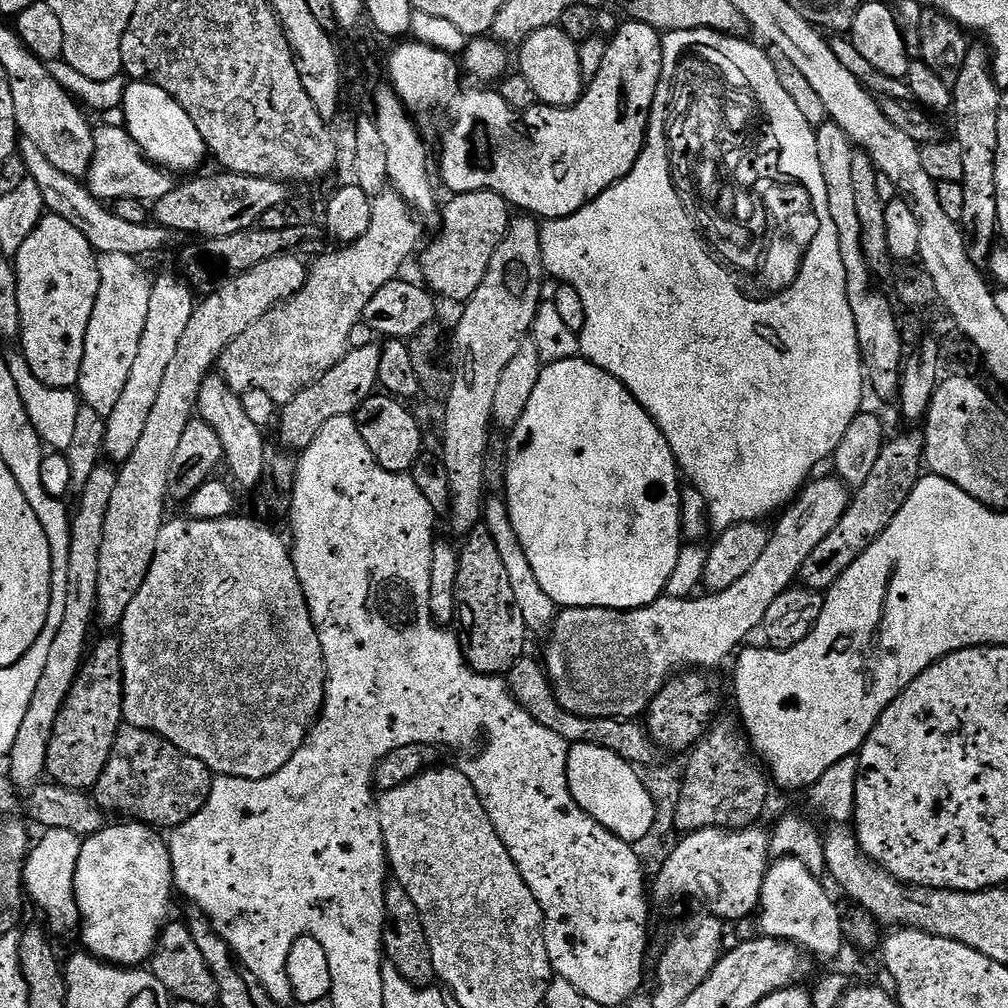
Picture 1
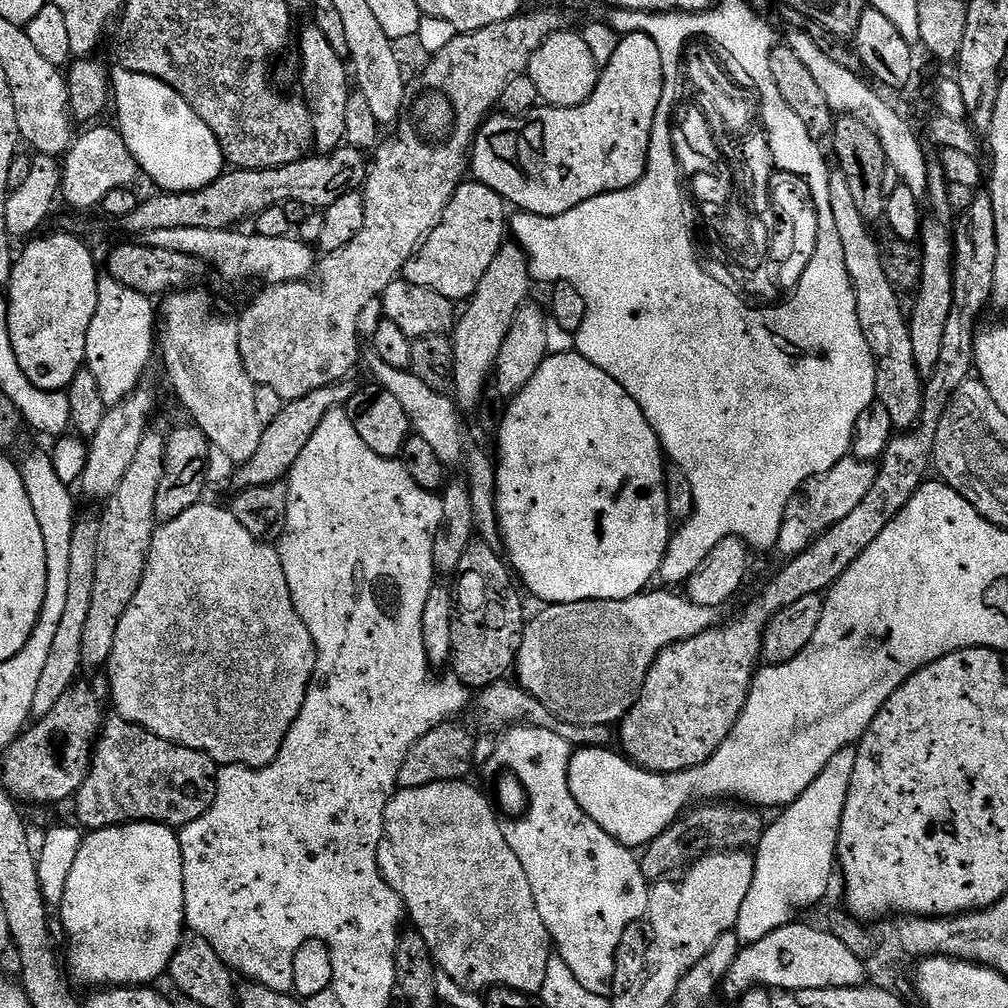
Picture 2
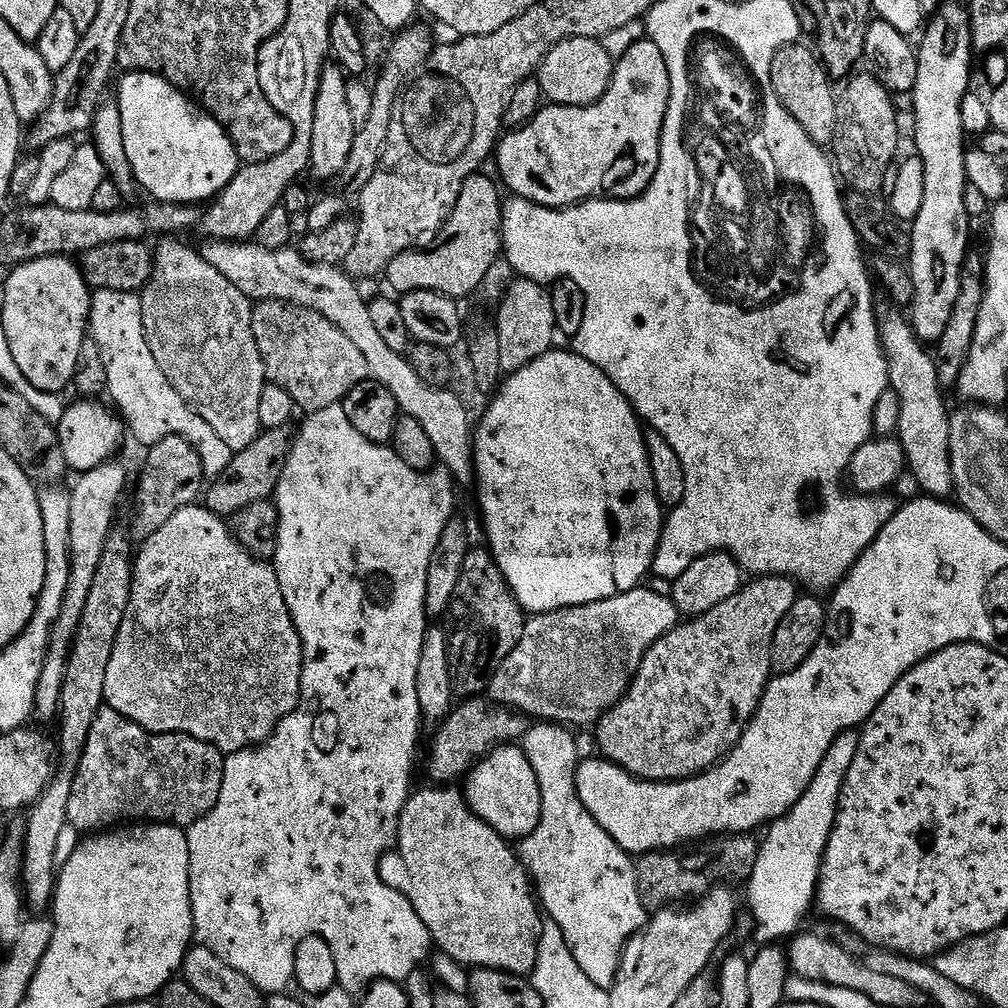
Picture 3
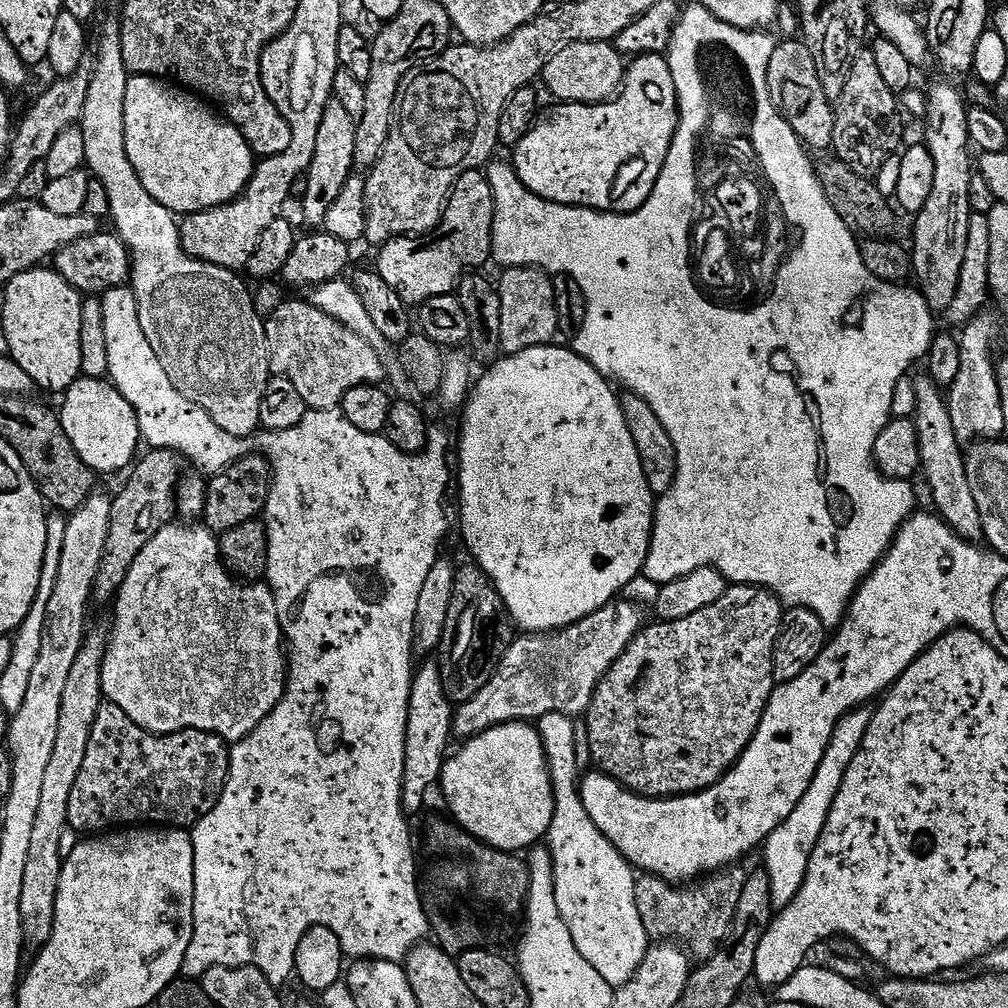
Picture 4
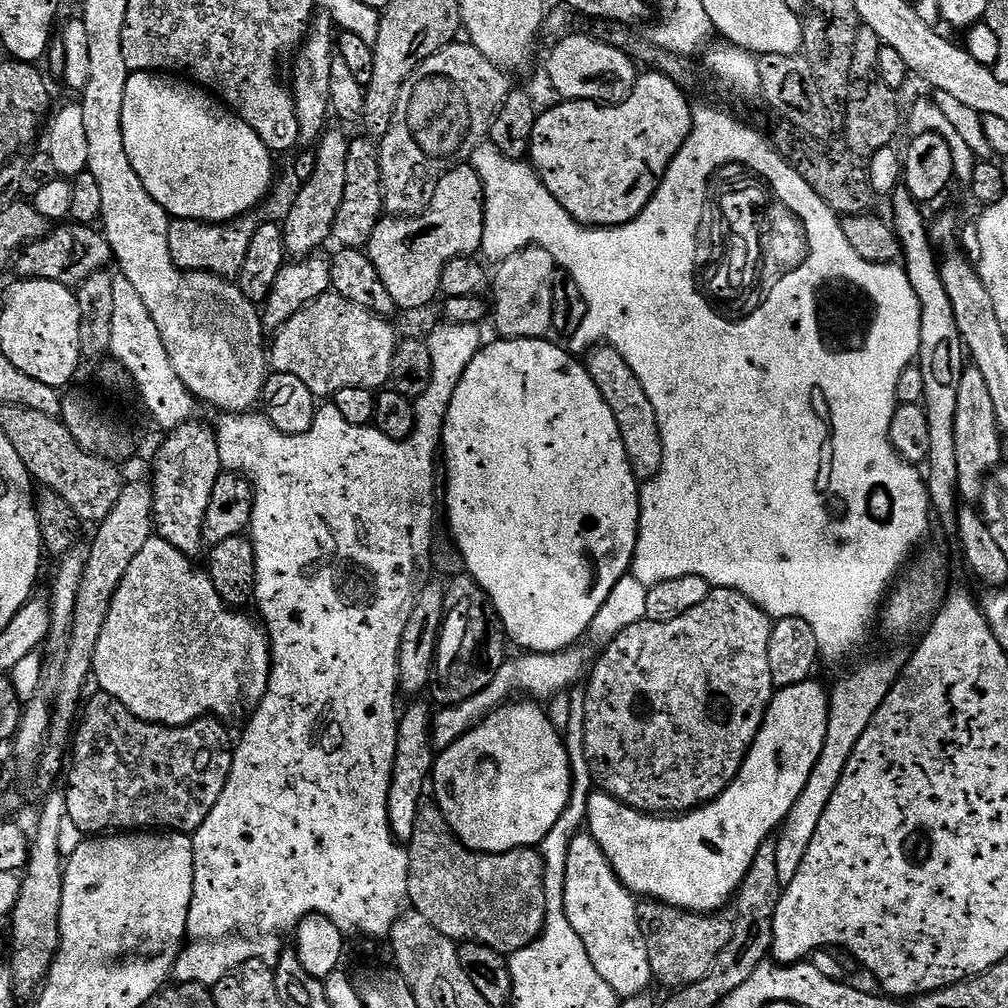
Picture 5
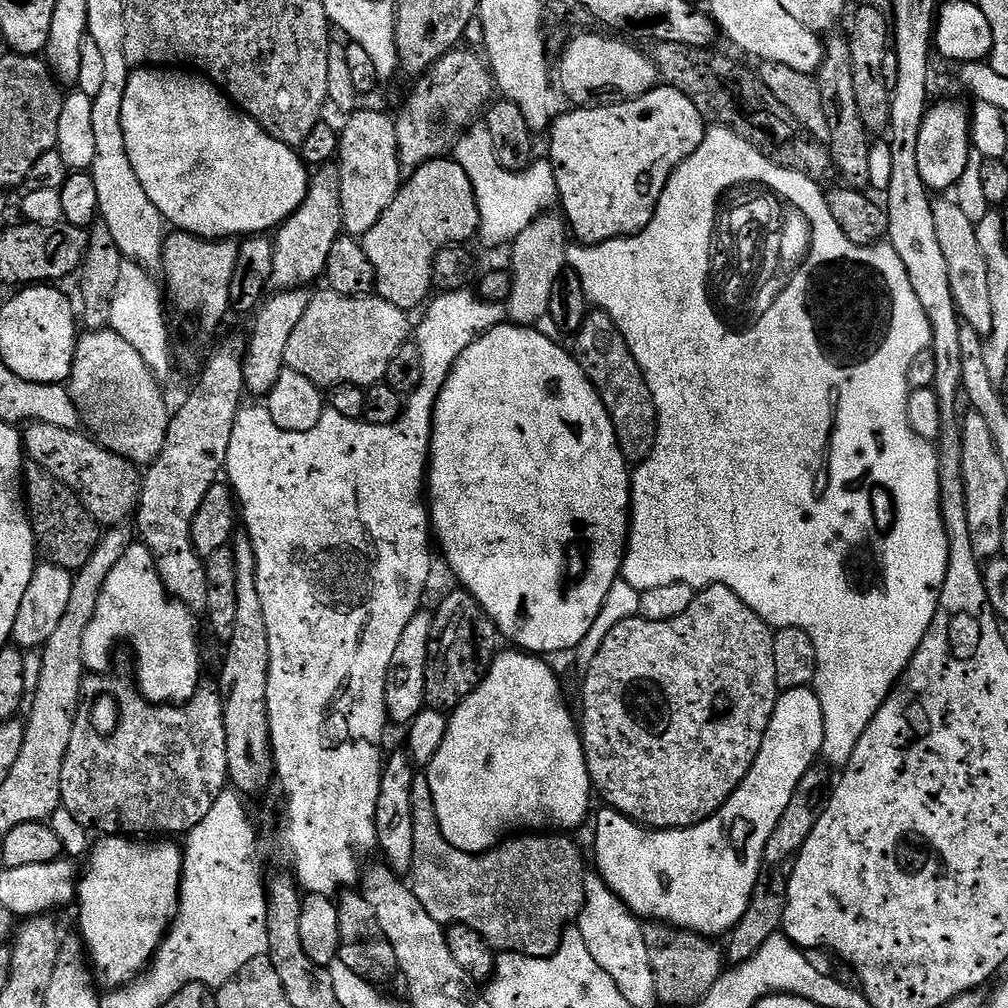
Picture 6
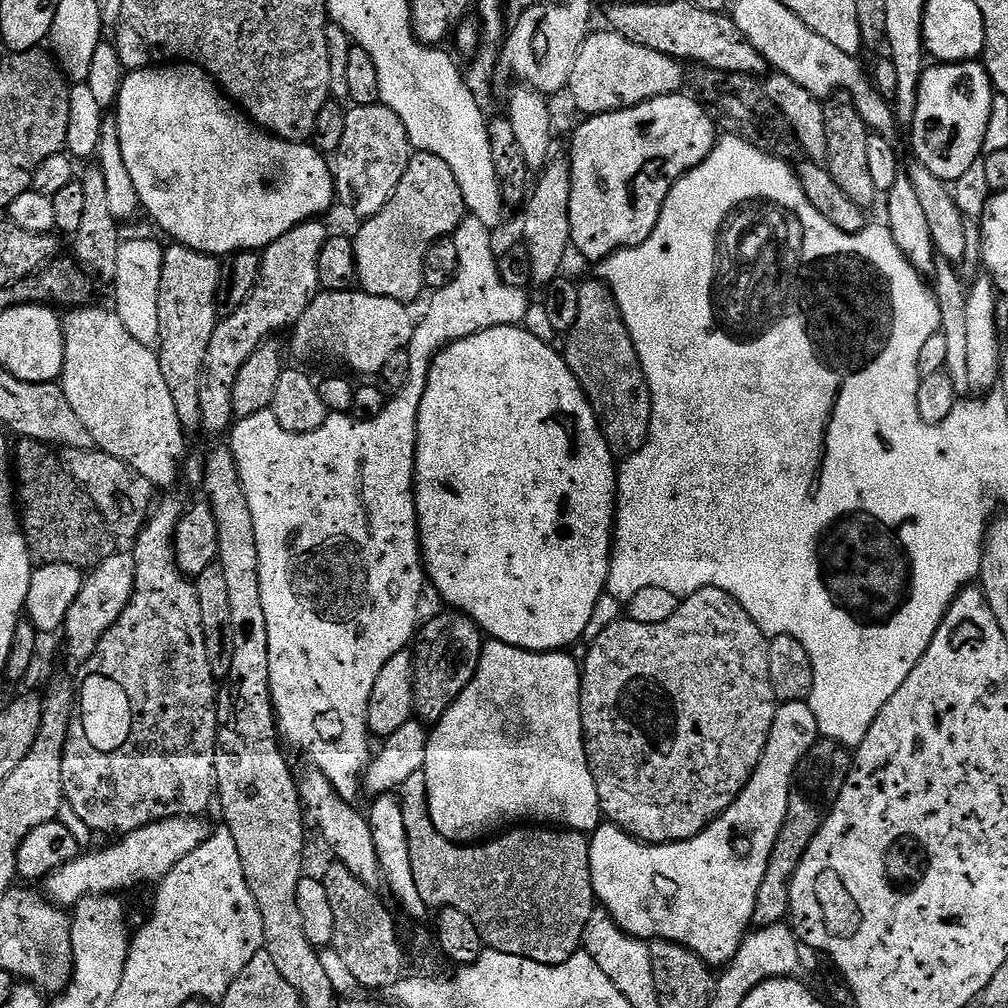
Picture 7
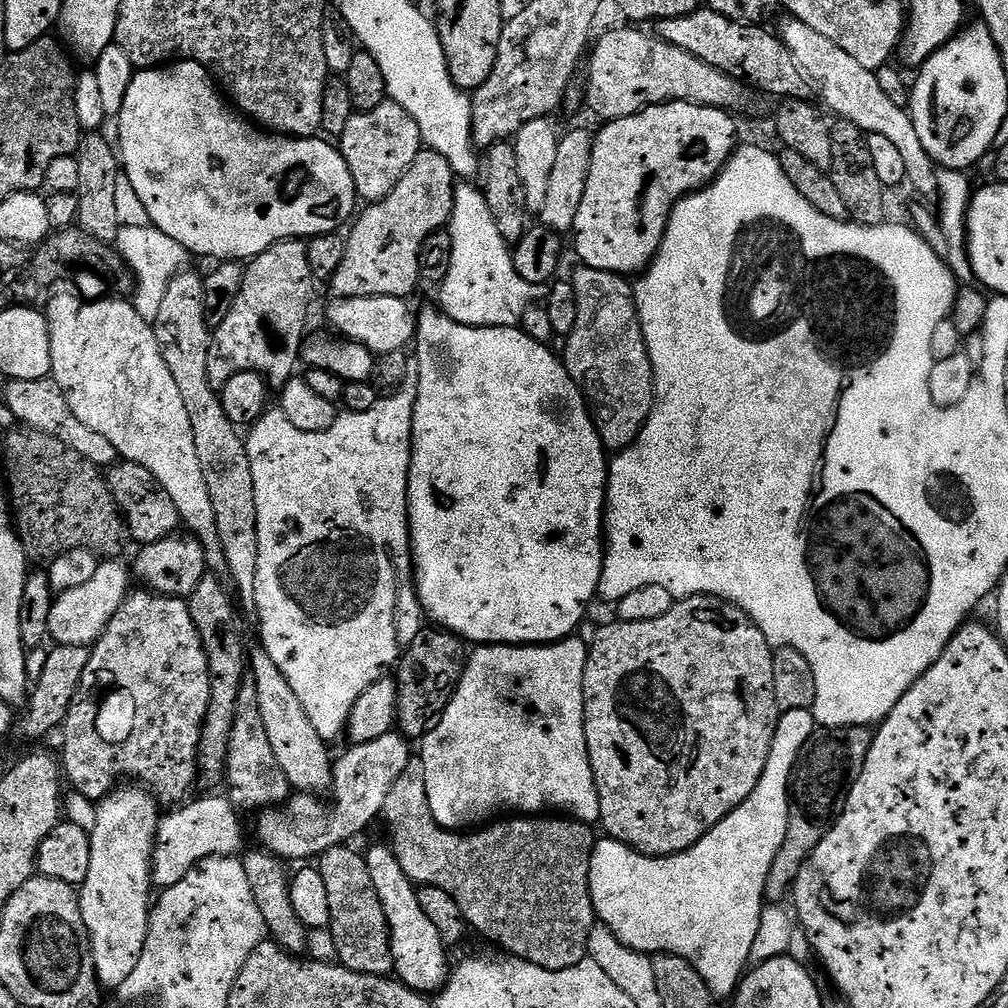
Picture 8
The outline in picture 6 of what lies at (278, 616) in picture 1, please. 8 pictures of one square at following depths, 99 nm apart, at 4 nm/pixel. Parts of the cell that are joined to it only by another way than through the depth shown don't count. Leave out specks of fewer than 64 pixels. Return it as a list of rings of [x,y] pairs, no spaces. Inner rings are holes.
[[[134,542],[126,550],[122,562],[118,562],[118,566],[110,570],[106,586],[102,586],[102,594],[98,594],[94,618],[90,618],[86,634],[82,634],[82,662],[89,673],[107,673],[111,669],[108,667],[112,664],[112,651],[125,640],[136,651],[135,683],[140,695],[152,704],[184,704],[194,698],[194,694],[202,686],[200,671],[204,668],[204,660],[200,657],[200,628],[196,625],[196,620],[197,613],[182,601],[172,599],[164,589],[164,583],[156,569],[156,560],[147,546],[142,542]]]

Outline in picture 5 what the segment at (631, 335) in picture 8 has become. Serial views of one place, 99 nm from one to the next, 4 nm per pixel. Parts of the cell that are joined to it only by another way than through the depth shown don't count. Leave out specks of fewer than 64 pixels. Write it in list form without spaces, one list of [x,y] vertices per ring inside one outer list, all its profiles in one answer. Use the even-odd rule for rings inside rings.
[[[605,343],[589,348],[582,363],[590,378],[594,378],[594,386],[602,390],[606,406],[610,406],[610,411],[614,413],[614,422],[618,422],[618,430],[622,434],[622,446],[626,446],[626,458],[630,458],[637,480],[654,479],[658,470],[662,470],[662,434],[658,430],[658,414],[654,414],[650,398],[646,398],[646,390],[642,390],[638,374],[630,370],[630,362],[626,362],[616,348]]]

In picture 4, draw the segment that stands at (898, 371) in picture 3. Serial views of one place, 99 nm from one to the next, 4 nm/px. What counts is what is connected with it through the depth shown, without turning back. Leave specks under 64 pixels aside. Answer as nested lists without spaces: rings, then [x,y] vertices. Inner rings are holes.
[[[921,374],[915,377],[916,385],[916,429],[918,430],[918,450],[920,451],[920,472],[928,483],[932,495],[931,507],[953,532],[962,540],[980,542],[984,540],[982,520],[978,514],[978,504],[970,491],[966,478],[964,452],[960,439],[954,434],[954,422],[950,422],[950,410],[945,393],[933,382],[932,377]]]

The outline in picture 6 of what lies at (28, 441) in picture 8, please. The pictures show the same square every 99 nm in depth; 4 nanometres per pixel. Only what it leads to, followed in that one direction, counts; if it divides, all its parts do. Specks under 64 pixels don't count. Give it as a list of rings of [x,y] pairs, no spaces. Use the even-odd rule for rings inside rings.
[[[29,463],[24,470],[26,507],[36,536],[39,555],[59,568],[79,570],[90,562],[102,535],[101,525],[88,513],[88,507],[77,493],[67,488],[61,480],[45,472],[38,464]]]

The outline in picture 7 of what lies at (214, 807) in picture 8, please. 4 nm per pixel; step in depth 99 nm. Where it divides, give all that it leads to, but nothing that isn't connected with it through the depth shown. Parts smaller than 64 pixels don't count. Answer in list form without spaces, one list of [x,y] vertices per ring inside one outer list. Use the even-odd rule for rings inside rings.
[[[199,816],[166,818],[127,833],[113,848],[104,848],[101,852],[85,851],[66,866],[48,873],[46,895],[54,904],[75,906],[79,900],[99,894],[123,893],[123,888],[134,887],[136,880],[140,884],[147,880],[162,881],[178,866],[178,862],[182,862],[182,858],[208,840],[210,827],[206,821]]]

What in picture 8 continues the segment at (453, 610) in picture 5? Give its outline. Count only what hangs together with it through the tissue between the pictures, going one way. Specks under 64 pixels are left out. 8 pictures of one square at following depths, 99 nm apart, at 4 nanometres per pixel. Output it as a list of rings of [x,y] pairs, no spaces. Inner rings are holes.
[[[439,626],[425,627],[410,642],[394,668],[396,682],[396,723],[401,736],[419,741],[433,728],[456,693],[456,683],[464,673],[465,645],[460,637]]]

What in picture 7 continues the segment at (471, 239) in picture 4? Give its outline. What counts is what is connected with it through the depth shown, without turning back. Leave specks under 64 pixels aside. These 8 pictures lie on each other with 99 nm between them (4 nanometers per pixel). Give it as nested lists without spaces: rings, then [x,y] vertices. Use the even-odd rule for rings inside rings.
[[[416,152],[406,166],[406,174],[402,174],[402,182],[394,190],[390,202],[378,210],[378,214],[367,217],[364,224],[354,235],[356,246],[356,279],[359,287],[378,298],[396,299],[404,305],[411,305],[426,292],[424,284],[424,263],[427,252],[436,240],[451,237],[456,228],[464,221],[466,209],[462,198],[462,189],[458,187],[458,178],[454,178],[454,170],[429,152]]]

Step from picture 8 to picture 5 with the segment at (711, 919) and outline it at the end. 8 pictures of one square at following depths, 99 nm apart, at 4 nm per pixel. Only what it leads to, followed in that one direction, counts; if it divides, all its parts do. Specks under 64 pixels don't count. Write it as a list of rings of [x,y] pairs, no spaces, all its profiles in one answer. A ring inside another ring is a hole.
[[[809,678],[798,682],[794,686],[786,686],[779,689],[773,695],[770,706],[764,715],[764,725],[758,730],[756,741],[752,743],[752,749],[748,752],[740,772],[734,778],[734,782],[730,782],[730,786],[716,800],[711,800],[708,804],[701,804],[699,808],[694,808],[690,812],[676,814],[669,818],[664,814],[645,814],[636,808],[626,806],[620,800],[615,800],[610,793],[603,790],[593,791],[592,797],[588,799],[588,822],[587,831],[598,842],[598,846],[602,846],[602,850],[606,854],[606,858],[612,863],[614,874],[625,884],[629,892],[640,898],[649,900],[661,900],[663,904],[669,904],[675,908],[685,908],[688,912],[718,912],[725,907],[724,904],[735,897],[736,892],[740,889],[740,884],[746,878],[746,874],[750,870],[750,866],[754,862],[754,858],[758,854],[758,850],[762,846],[762,842],[766,842],[770,837],[784,824],[788,819],[790,810],[794,806],[794,802],[798,802],[798,798],[802,794],[802,790],[806,786],[806,782],[810,782],[810,774],[814,770],[814,766],[818,762],[818,758],[822,754],[822,746],[826,742],[826,726],[828,725],[828,702],[830,692],[827,687],[816,681],[816,678]]]

